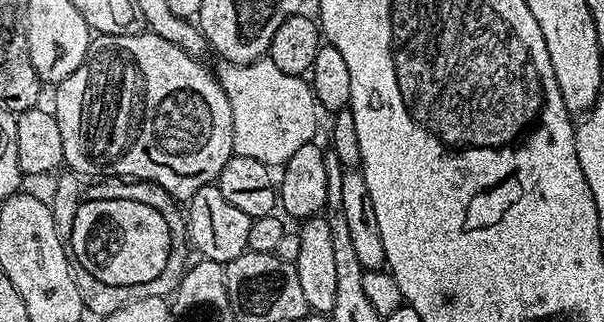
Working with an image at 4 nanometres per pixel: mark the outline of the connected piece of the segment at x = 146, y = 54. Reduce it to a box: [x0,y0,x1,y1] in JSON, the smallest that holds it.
[54,32,234,200]

